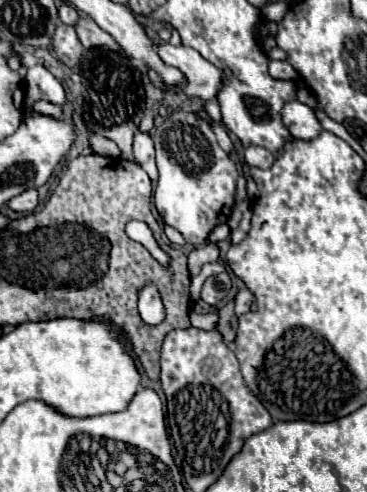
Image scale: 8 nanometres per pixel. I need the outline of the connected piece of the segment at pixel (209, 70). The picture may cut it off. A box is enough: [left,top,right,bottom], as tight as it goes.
[156,43,224,101]

